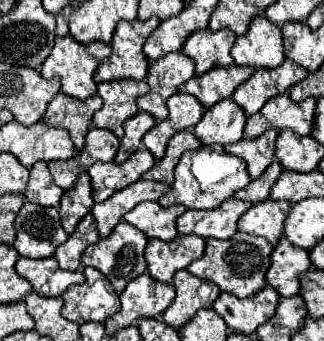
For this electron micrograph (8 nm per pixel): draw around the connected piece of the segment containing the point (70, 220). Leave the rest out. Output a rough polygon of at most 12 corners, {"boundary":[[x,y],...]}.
{"boundary":[[87,172],[73,190],[63,192],[61,226],[73,234],[79,220],[91,212],[93,194]]}

